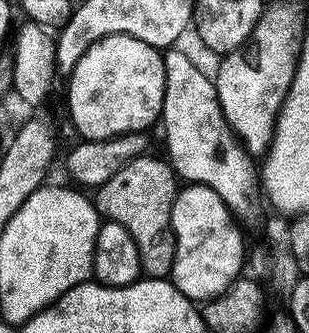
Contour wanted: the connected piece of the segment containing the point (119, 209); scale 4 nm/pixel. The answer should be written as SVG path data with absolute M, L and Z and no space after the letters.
M140 156L129 160L106 183L95 190L95 205L102 219L123 224L139 248L141 272L146 278L168 279L175 264L175 236L171 224L179 178L164 157Z

